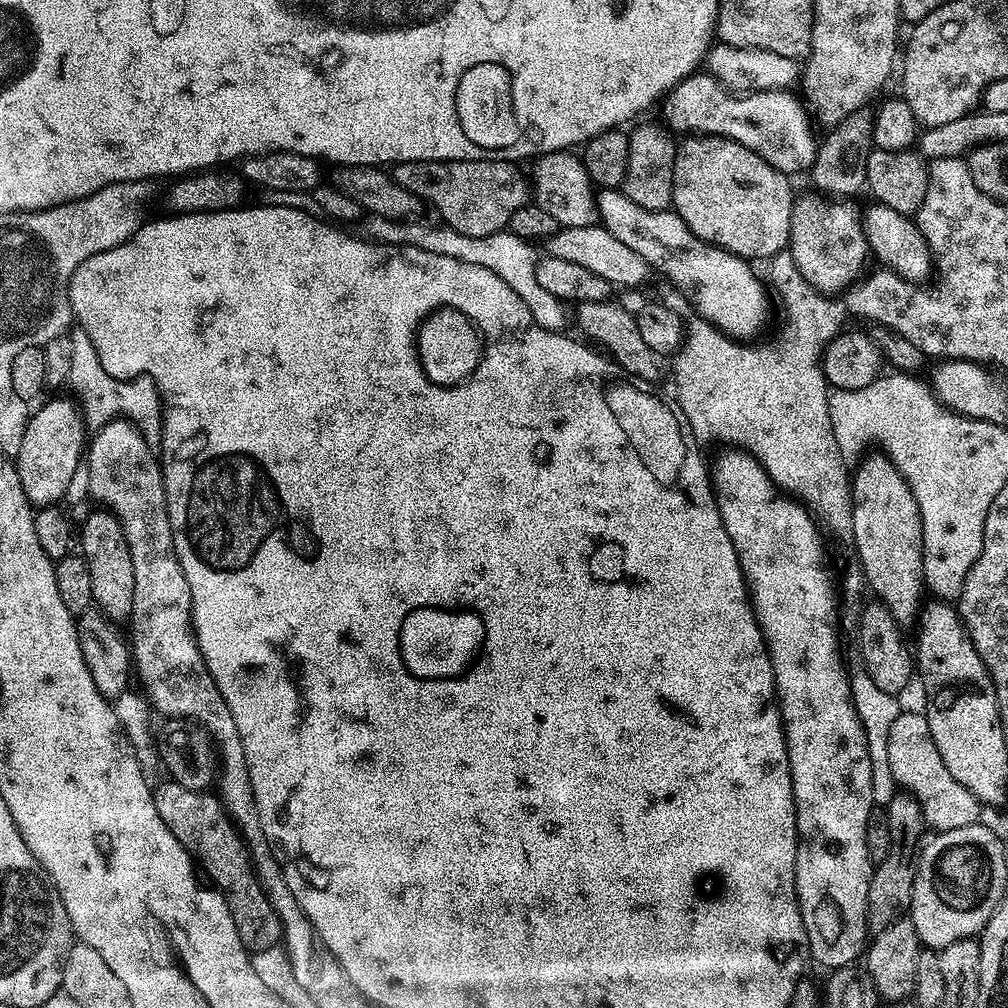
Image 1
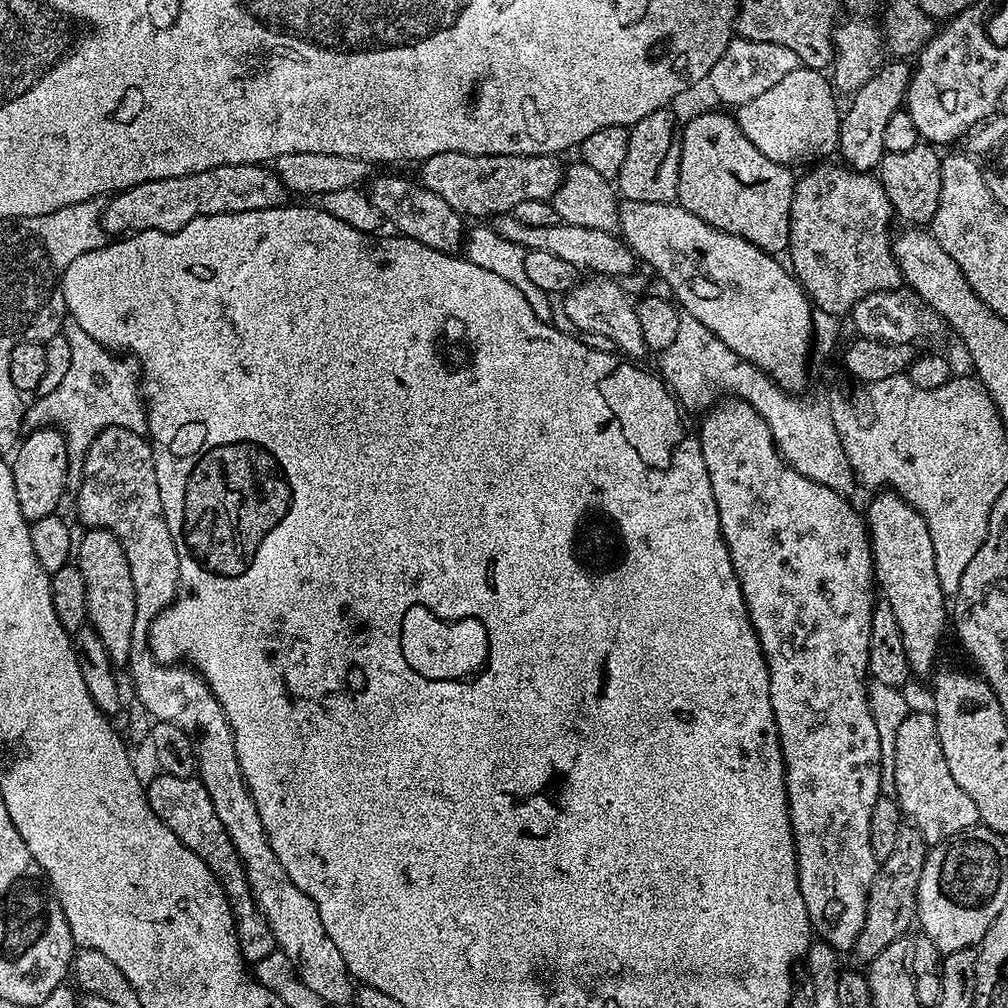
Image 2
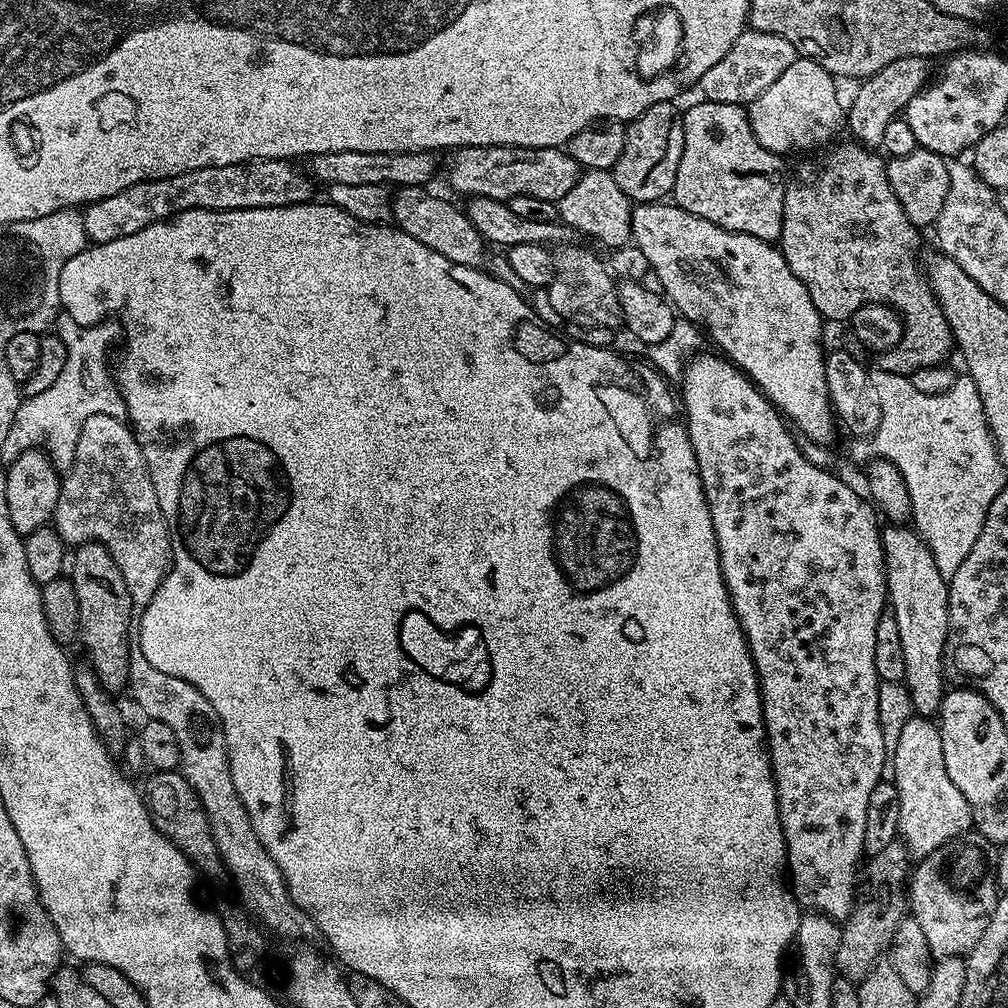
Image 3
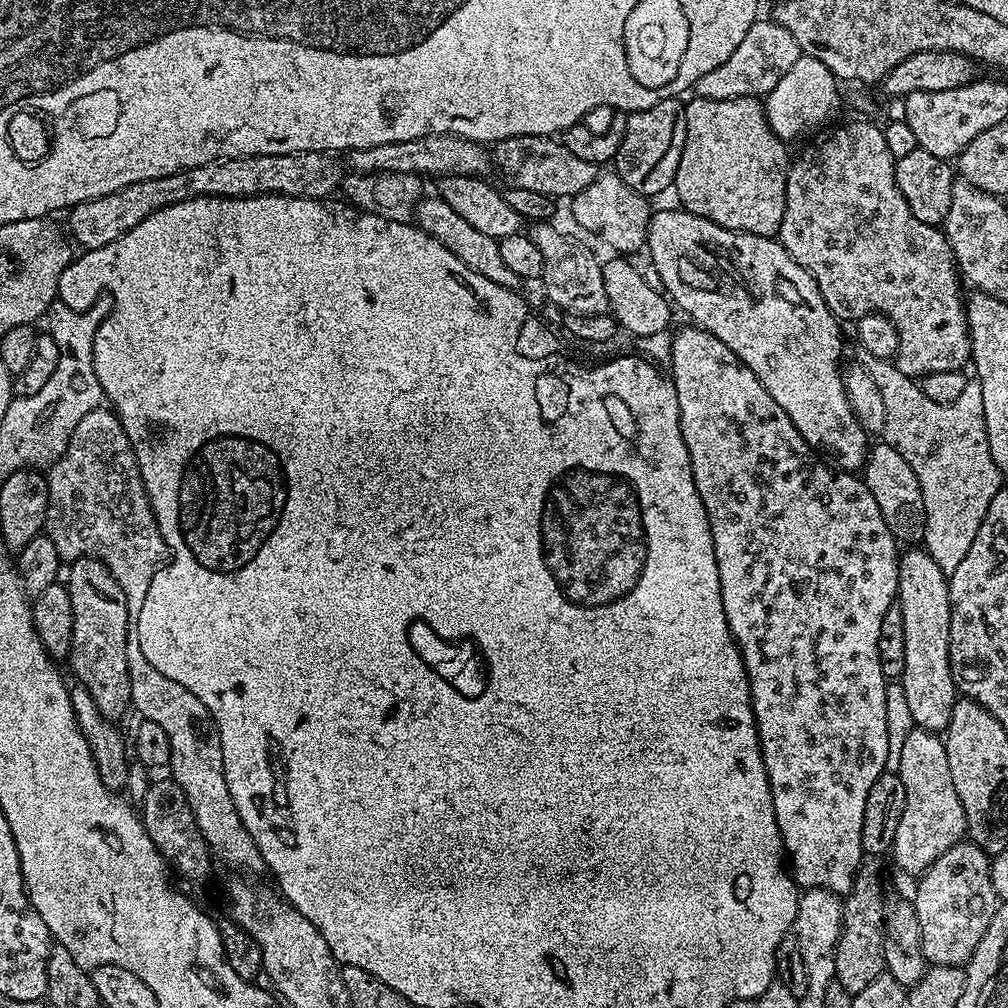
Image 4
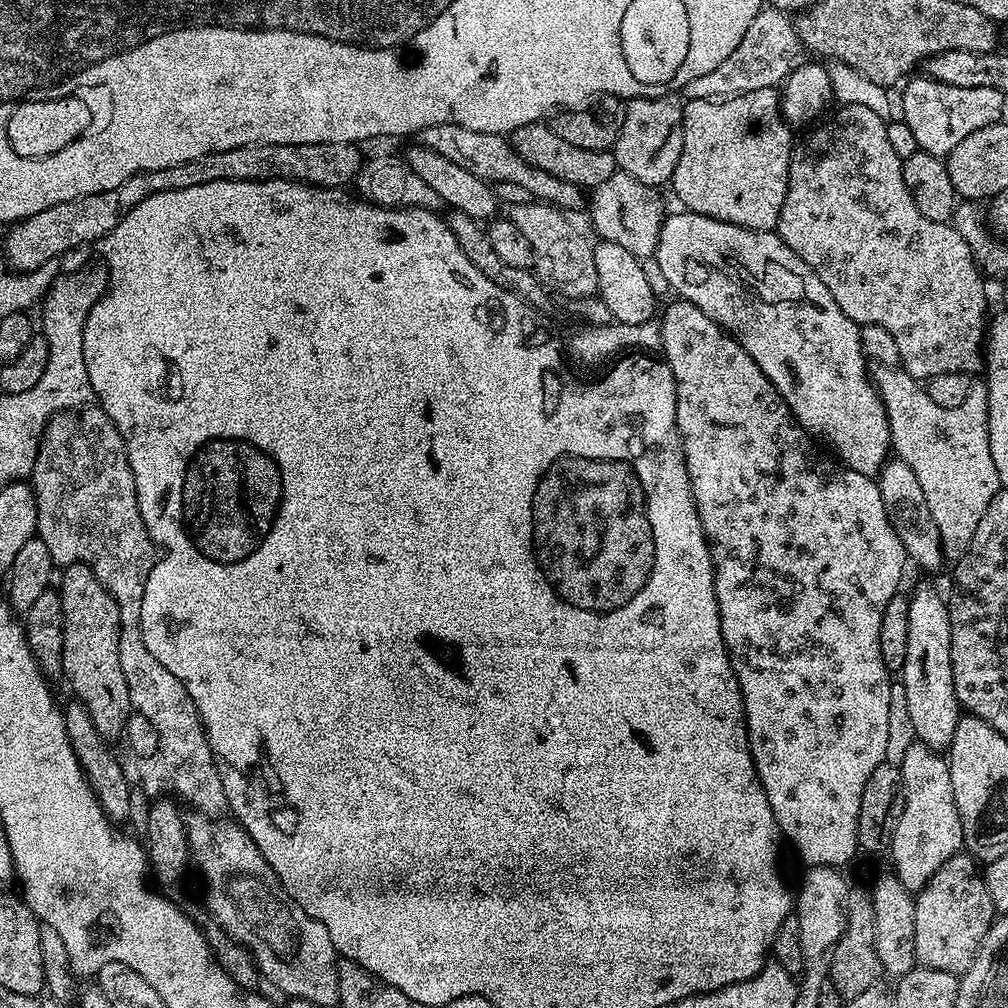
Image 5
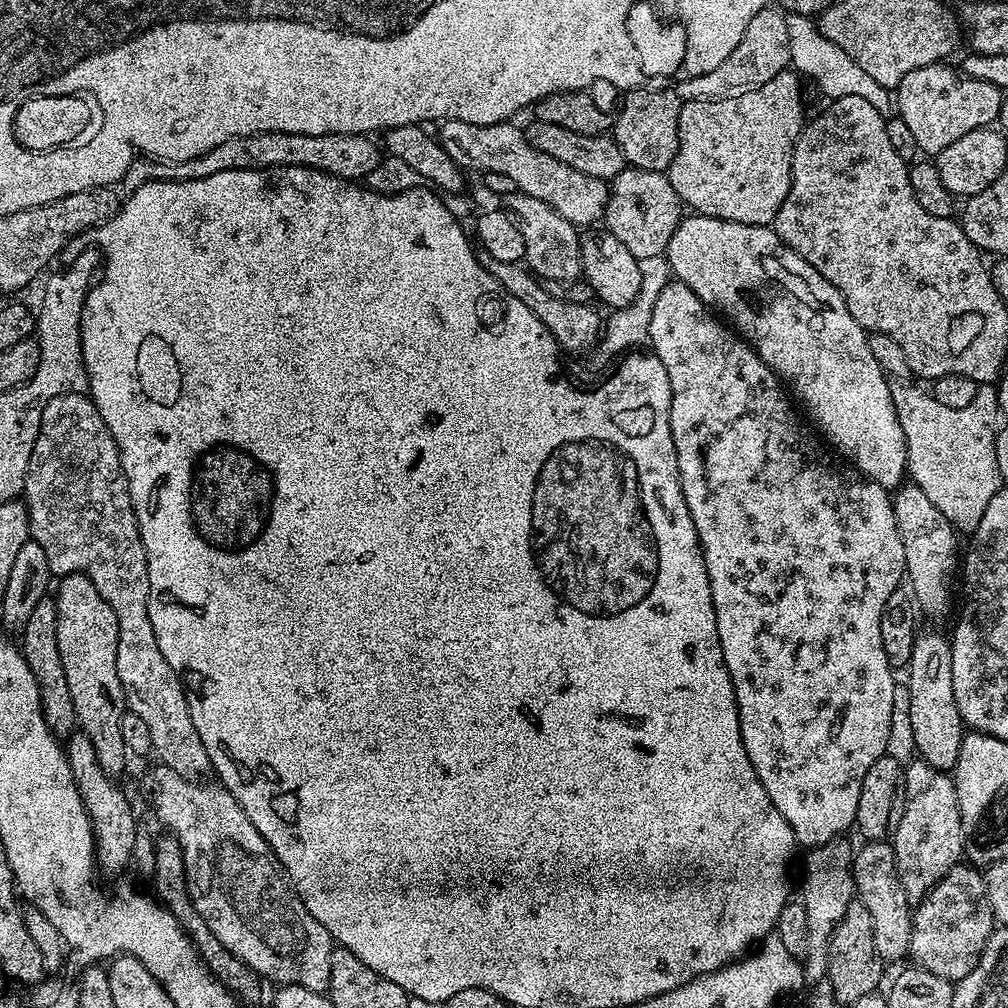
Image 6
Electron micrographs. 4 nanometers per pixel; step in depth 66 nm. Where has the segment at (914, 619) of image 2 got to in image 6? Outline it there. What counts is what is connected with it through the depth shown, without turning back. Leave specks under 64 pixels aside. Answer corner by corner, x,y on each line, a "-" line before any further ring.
921,631
914,642
912,663
906,669
906,687
910,690
910,722
914,726
914,742
919,759
925,760
939,772
951,773
958,762
962,742
966,735
964,719
958,714
958,702
954,702
954,678
952,677
952,646
947,637

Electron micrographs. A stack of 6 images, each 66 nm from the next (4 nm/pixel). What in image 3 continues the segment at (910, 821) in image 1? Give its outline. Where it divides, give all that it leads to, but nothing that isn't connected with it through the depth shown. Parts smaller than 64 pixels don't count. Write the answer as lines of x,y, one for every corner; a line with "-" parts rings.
897,838
882,850
882,854
868,856
862,868
862,883
852,906
852,913
843,921
836,955
836,970
843,979
853,982
865,980
872,967
885,955
898,926
910,908
906,885
910,880
910,853
903,839

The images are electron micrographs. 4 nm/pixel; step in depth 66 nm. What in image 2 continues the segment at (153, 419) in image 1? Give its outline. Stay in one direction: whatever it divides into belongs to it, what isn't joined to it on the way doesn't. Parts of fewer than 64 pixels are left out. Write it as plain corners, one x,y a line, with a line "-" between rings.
68,318
62,334
70,342
70,370
51,394
33,399
26,408
26,424
29,429
51,426
64,434
68,451
68,471
81,471
86,454
94,438
103,428
130,428
144,430
148,426
148,414
142,399
138,376
127,372
98,341
89,329
78,326

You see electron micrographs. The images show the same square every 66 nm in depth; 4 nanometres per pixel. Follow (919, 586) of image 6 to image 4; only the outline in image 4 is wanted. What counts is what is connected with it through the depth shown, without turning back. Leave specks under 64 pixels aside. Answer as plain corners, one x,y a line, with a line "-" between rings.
887,442
869,451
862,469
862,479
870,494
874,494
874,502
882,510
882,518
886,518
886,526
890,526
890,534
905,545
916,546
923,541
926,526
926,506
922,502
922,486
918,486
918,477
910,470
910,462
898,454

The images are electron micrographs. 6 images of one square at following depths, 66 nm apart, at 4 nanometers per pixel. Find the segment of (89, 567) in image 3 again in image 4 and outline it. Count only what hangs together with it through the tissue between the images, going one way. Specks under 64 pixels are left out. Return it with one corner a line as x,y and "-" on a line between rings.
80,556
71,561
66,568
66,587
70,594
70,607
74,610
74,634
72,635
72,650
68,653
67,663
72,664
75,683
81,684
94,697
98,710
106,714
106,718
120,722
123,716
132,708
130,694
130,674
128,673
128,638
130,635
130,617
126,606
126,594
122,594
122,586
106,570
106,566
93,556

